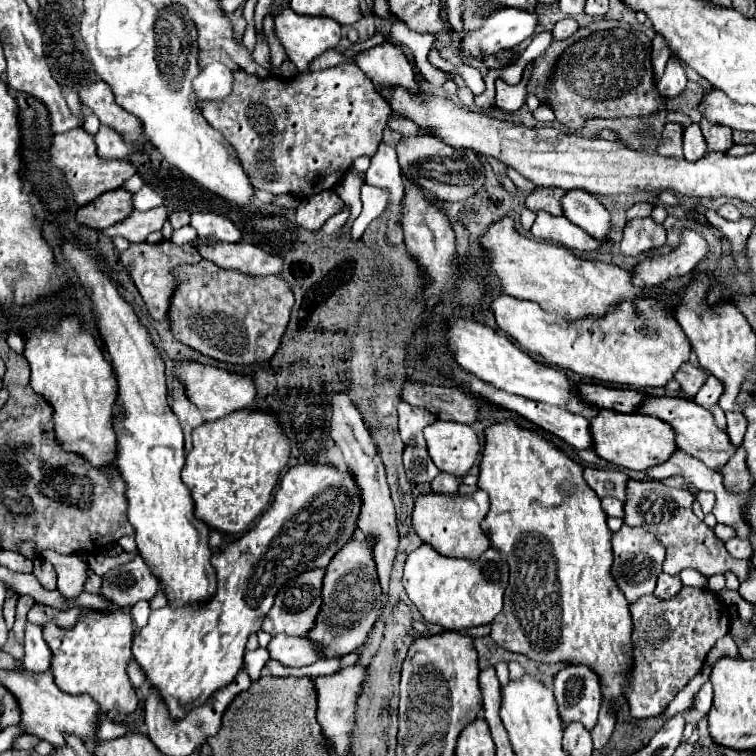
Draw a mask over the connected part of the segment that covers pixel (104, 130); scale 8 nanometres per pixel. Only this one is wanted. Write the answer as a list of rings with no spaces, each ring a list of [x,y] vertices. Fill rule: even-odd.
[[[101,126],[95,134],[97,154],[103,160],[123,160],[131,154],[131,146],[123,142],[123,138],[109,126]]]

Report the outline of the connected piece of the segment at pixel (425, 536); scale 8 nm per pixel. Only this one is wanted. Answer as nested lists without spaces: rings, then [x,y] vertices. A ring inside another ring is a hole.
[[[483,490],[475,494],[421,494],[413,508],[413,528],[419,538],[449,558],[475,558],[489,548],[489,540],[481,530],[481,520],[489,512],[489,496]]]

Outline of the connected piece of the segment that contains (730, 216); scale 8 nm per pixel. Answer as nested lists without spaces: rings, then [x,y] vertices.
[[[723,204],[719,210],[717,210],[717,214],[719,216],[723,216],[725,220],[739,220],[743,214],[741,214],[741,210],[735,206],[735,204]]]

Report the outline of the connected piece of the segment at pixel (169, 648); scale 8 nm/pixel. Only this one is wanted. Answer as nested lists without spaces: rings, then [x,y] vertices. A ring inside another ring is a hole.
[[[299,464],[285,474],[285,478],[281,480],[281,488],[275,494],[273,506],[261,516],[257,526],[253,526],[239,540],[231,542],[225,550],[213,554],[211,564],[217,572],[215,596],[201,608],[165,606],[151,612],[149,622],[133,640],[133,656],[151,688],[155,688],[165,702],[171,720],[181,720],[193,706],[205,704],[219,688],[225,688],[227,684],[231,684],[231,680],[235,680],[237,672],[243,666],[245,642],[249,634],[261,630],[261,622],[273,606],[275,592],[287,582],[287,578],[295,578],[305,570],[327,568],[329,560],[343,548],[343,544],[349,542],[351,532],[357,524],[359,510],[359,490],[349,474],[343,474],[333,466]]]

